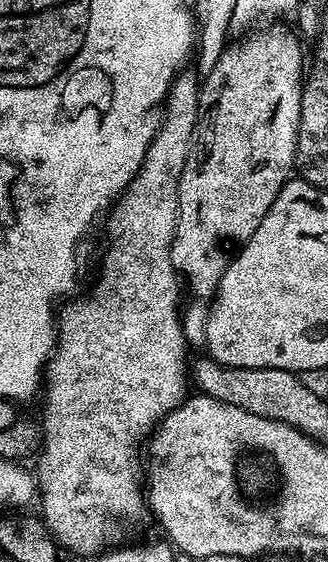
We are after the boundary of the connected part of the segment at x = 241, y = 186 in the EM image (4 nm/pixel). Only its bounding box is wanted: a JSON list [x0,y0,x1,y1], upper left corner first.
[170,23,304,299]

